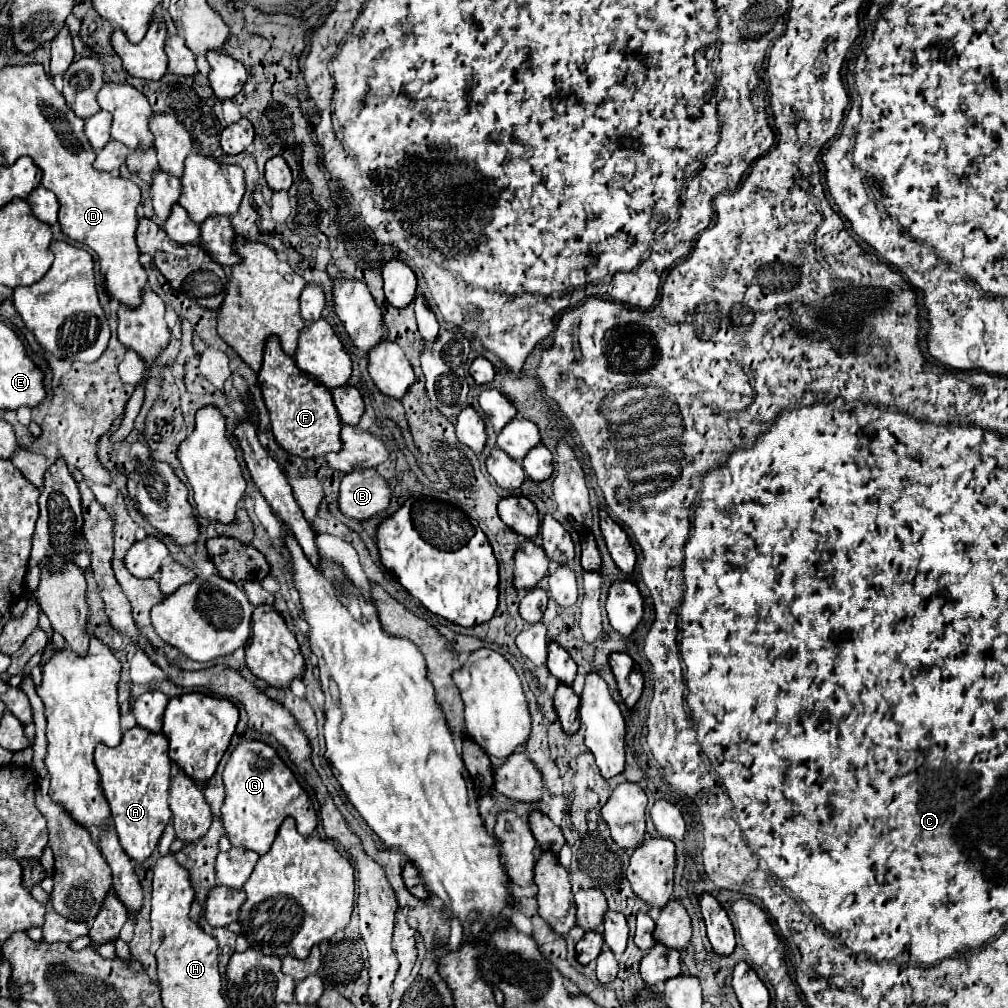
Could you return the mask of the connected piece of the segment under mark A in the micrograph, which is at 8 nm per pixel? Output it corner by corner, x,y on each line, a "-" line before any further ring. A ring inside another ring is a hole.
139,726
127,730
119,746
109,748
105,744
97,744
95,748
95,764
101,774
101,786
111,808
111,818
119,836
119,844
137,864
145,862
151,856
167,822
171,820
171,810
167,804
171,784
171,760
167,752
169,740
165,740
163,734
147,732
-
163,758
167,758
165,774

